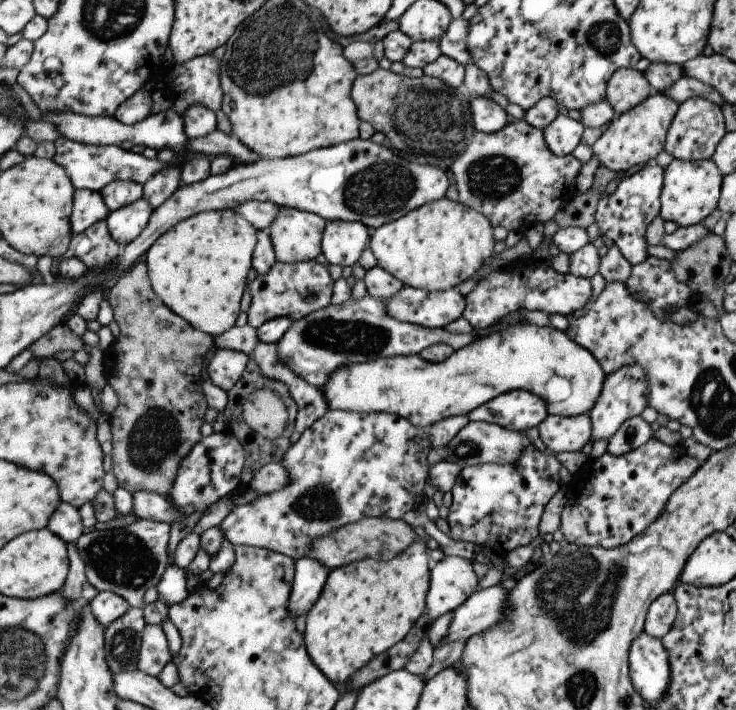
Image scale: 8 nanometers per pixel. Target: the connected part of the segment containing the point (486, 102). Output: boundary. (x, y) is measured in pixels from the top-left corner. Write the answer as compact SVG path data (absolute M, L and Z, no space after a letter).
M469 97L471 120L475 130L480 133L500 131L509 122L509 115L504 108L487 97Z

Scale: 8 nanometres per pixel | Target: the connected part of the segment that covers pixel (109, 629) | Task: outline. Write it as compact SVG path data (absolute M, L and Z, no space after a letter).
M129 607L104 628L104 657L112 675L137 669L140 634L145 625L142 608Z

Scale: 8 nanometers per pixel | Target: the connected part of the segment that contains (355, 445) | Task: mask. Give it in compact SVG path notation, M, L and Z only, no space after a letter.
M328 408L309 428L306 428L295 443L290 444L284 452L281 464L284 466L288 476L288 485L270 493L263 493L254 500L246 504L235 505L218 524L225 539L231 545L247 545L250 547L261 547L270 551L275 551L294 560L302 559L306 556L312 540L322 537L331 531L341 528L349 523L365 518L385 517L388 519L401 519L401 516L408 510L413 510L415 502L424 495L428 474L427 455L432 444L428 437L427 429L413 426L407 419L396 414L389 413L356 413L353 411L342 411Z

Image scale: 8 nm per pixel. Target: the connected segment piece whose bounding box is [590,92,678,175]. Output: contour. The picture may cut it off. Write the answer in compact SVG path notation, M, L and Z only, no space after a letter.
M653 92L643 102L622 112L602 129L599 138L590 146L592 156L597 158L600 166L618 175L623 174L631 166L645 165L647 160L655 158L661 150L664 150L666 130L677 107L677 102L665 93Z

